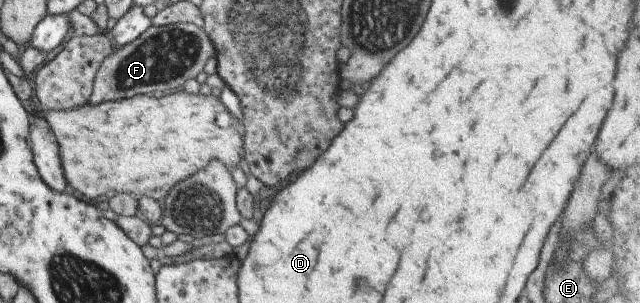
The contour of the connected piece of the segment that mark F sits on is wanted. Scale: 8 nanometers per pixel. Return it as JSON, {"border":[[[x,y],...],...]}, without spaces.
{"border":[[[190,23],[168,26],[151,26],[135,41],[116,47],[101,64],[94,81],[89,105],[108,101],[131,99],[135,95],[152,95],[155,91],[165,93],[183,89],[185,81],[195,79],[205,63],[215,56],[214,44],[204,29]]]}

